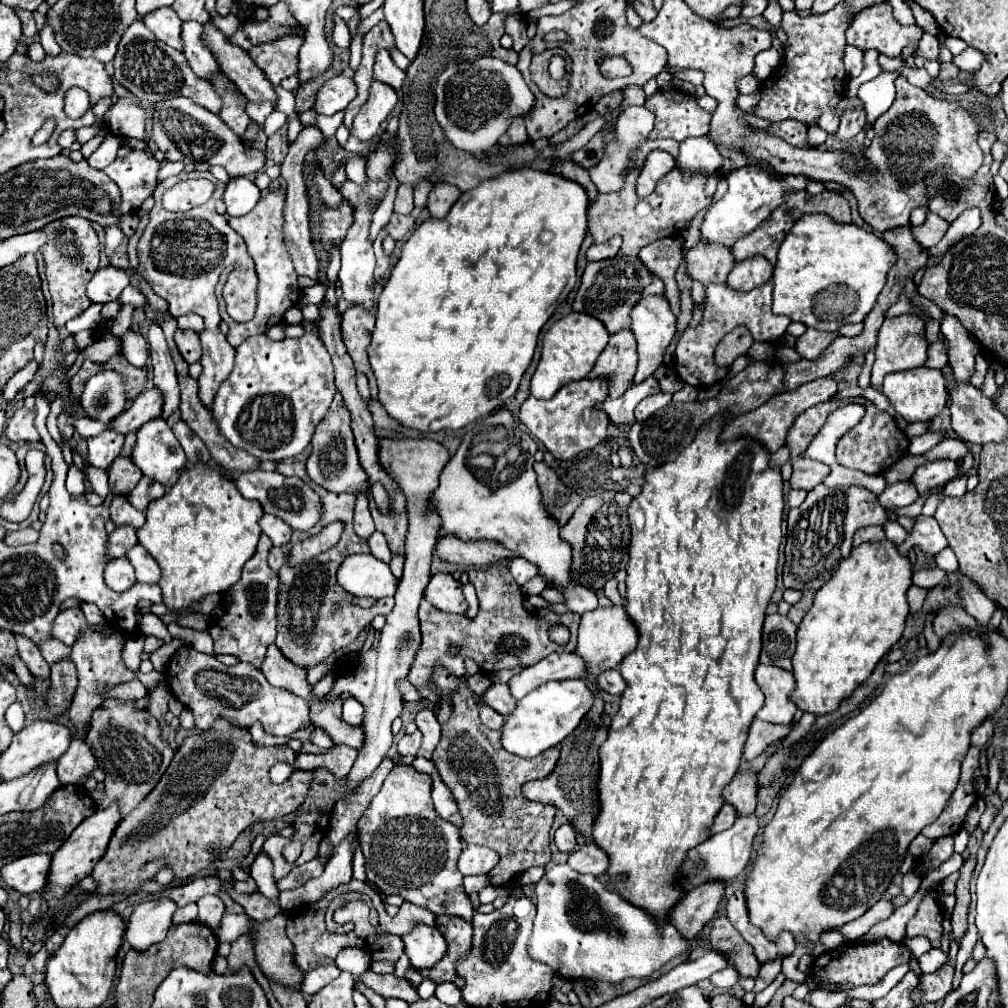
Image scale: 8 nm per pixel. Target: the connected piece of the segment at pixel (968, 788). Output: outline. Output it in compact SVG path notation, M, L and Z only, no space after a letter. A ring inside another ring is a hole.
M971 747L967 751L967 757L961 763L961 779L959 779L957 789L953 791L953 795L951 795L947 807L943 809L941 817L935 823L927 825L921 831L921 835L929 837L929 839L939 839L939 837L955 835L963 827L965 815L977 799L977 791L975 791L975 785L973 785L973 773L979 767L979 753L981 751L977 747Z

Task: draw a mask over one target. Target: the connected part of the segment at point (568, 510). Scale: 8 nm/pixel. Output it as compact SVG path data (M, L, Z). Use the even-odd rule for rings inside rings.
M543 461L535 463L535 473L537 473L537 483L541 489L541 503L547 509L549 517L555 519L559 525L565 525L575 509L581 505L581 495L571 491L561 483L557 473L547 467Z

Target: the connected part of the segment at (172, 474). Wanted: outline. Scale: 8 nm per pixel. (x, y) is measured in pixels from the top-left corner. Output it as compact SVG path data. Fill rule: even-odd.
M163 419L149 421L137 429L131 461L141 469L143 475L159 481L167 489L179 479L179 473L187 465L183 449L179 449L173 431Z

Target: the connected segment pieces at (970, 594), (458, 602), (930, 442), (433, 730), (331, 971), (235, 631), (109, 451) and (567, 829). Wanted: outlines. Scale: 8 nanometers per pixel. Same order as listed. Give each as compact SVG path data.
M961 575L961 583L963 583L963 591L961 591L961 597L965 601L965 611L969 615L973 615L977 619L977 631L979 631L979 637L985 639L989 635L989 629L987 629L987 621L991 619L993 611L995 611L995 603L991 599L987 599L967 577Z
M437 573L431 577L425 589L425 599L431 601L439 611L445 611L445 613L465 615L467 611L467 601L463 597L461 583L453 579L449 573Z
M923 433L919 437L913 437L909 443L909 453L911 455L923 455L927 453L935 443L939 443L943 437L941 433Z
M421 709L415 715L415 723L417 723L417 729L423 733L423 743L421 743L421 749L419 749L417 755L431 759L431 753L433 753L433 749L439 743L439 737L441 737L439 721L437 721L437 717L431 709Z
M325 965L325 967L319 967L319 969L313 969L311 973L305 973L303 975L303 981L301 981L301 993L303 995L315 995L319 989L323 989L325 985L329 985L335 977L339 977L339 969L335 969L335 965Z
M261 535L255 555L245 563L241 579L223 593L223 607L225 615L219 619L213 619L209 625L209 633L213 637L213 651L215 655L235 655L239 661L249 661L255 667L263 663L263 653L267 651L267 645L275 641L277 633L277 619L275 619L275 607L277 607L277 573L267 565L267 553L271 549L271 539L267 535Z
M103 431L97 437L89 437L87 439L87 463L91 467L107 469L113 463L113 459L121 453L123 439L125 439L123 435L111 433L111 431Z
M569 823L561 825L557 831L555 831L555 845L559 851L571 851L575 849L575 833L573 833L573 827Z

